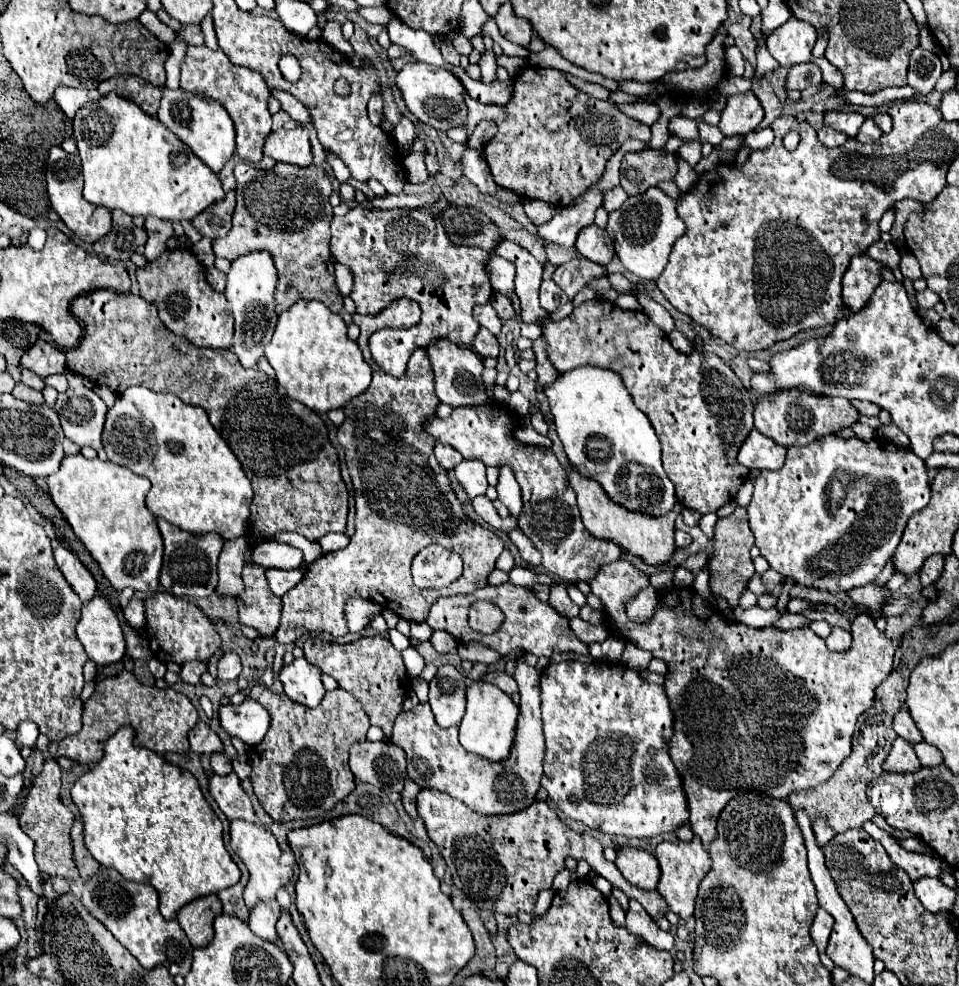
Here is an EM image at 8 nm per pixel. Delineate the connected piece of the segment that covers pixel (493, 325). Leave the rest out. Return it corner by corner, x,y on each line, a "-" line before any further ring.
486,303
486,305
476,305
476,309
474,309
474,319
476,319
482,327
486,327
488,331
492,331
494,335
500,333
502,323
500,323
500,319
498,319
496,309
494,309
490,303

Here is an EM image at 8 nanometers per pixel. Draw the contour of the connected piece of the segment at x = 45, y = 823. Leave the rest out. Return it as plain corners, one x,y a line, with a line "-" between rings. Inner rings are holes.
54,759
44,761
44,769
34,779
34,785
30,789
30,799
20,817
20,827
30,839
34,839
38,867
50,877
54,875
64,879
78,877
78,867
76,867
76,861
72,859
72,839
70,839
72,821
74,821
74,815
60,803
60,767

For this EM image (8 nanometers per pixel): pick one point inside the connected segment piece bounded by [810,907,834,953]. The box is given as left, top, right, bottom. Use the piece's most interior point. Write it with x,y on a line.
822,925

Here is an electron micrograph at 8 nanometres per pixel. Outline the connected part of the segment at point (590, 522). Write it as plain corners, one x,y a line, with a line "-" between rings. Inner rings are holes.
566,469
566,481
576,491
578,507
582,513
584,527
598,539
610,539
616,541
626,553
640,555
648,563
664,563
674,553
674,521
682,513
682,505
676,503
672,507
672,513
668,517
644,517
644,513
628,513
628,509
620,509
616,501
612,501
596,481
584,477
582,473
576,473
576,469

